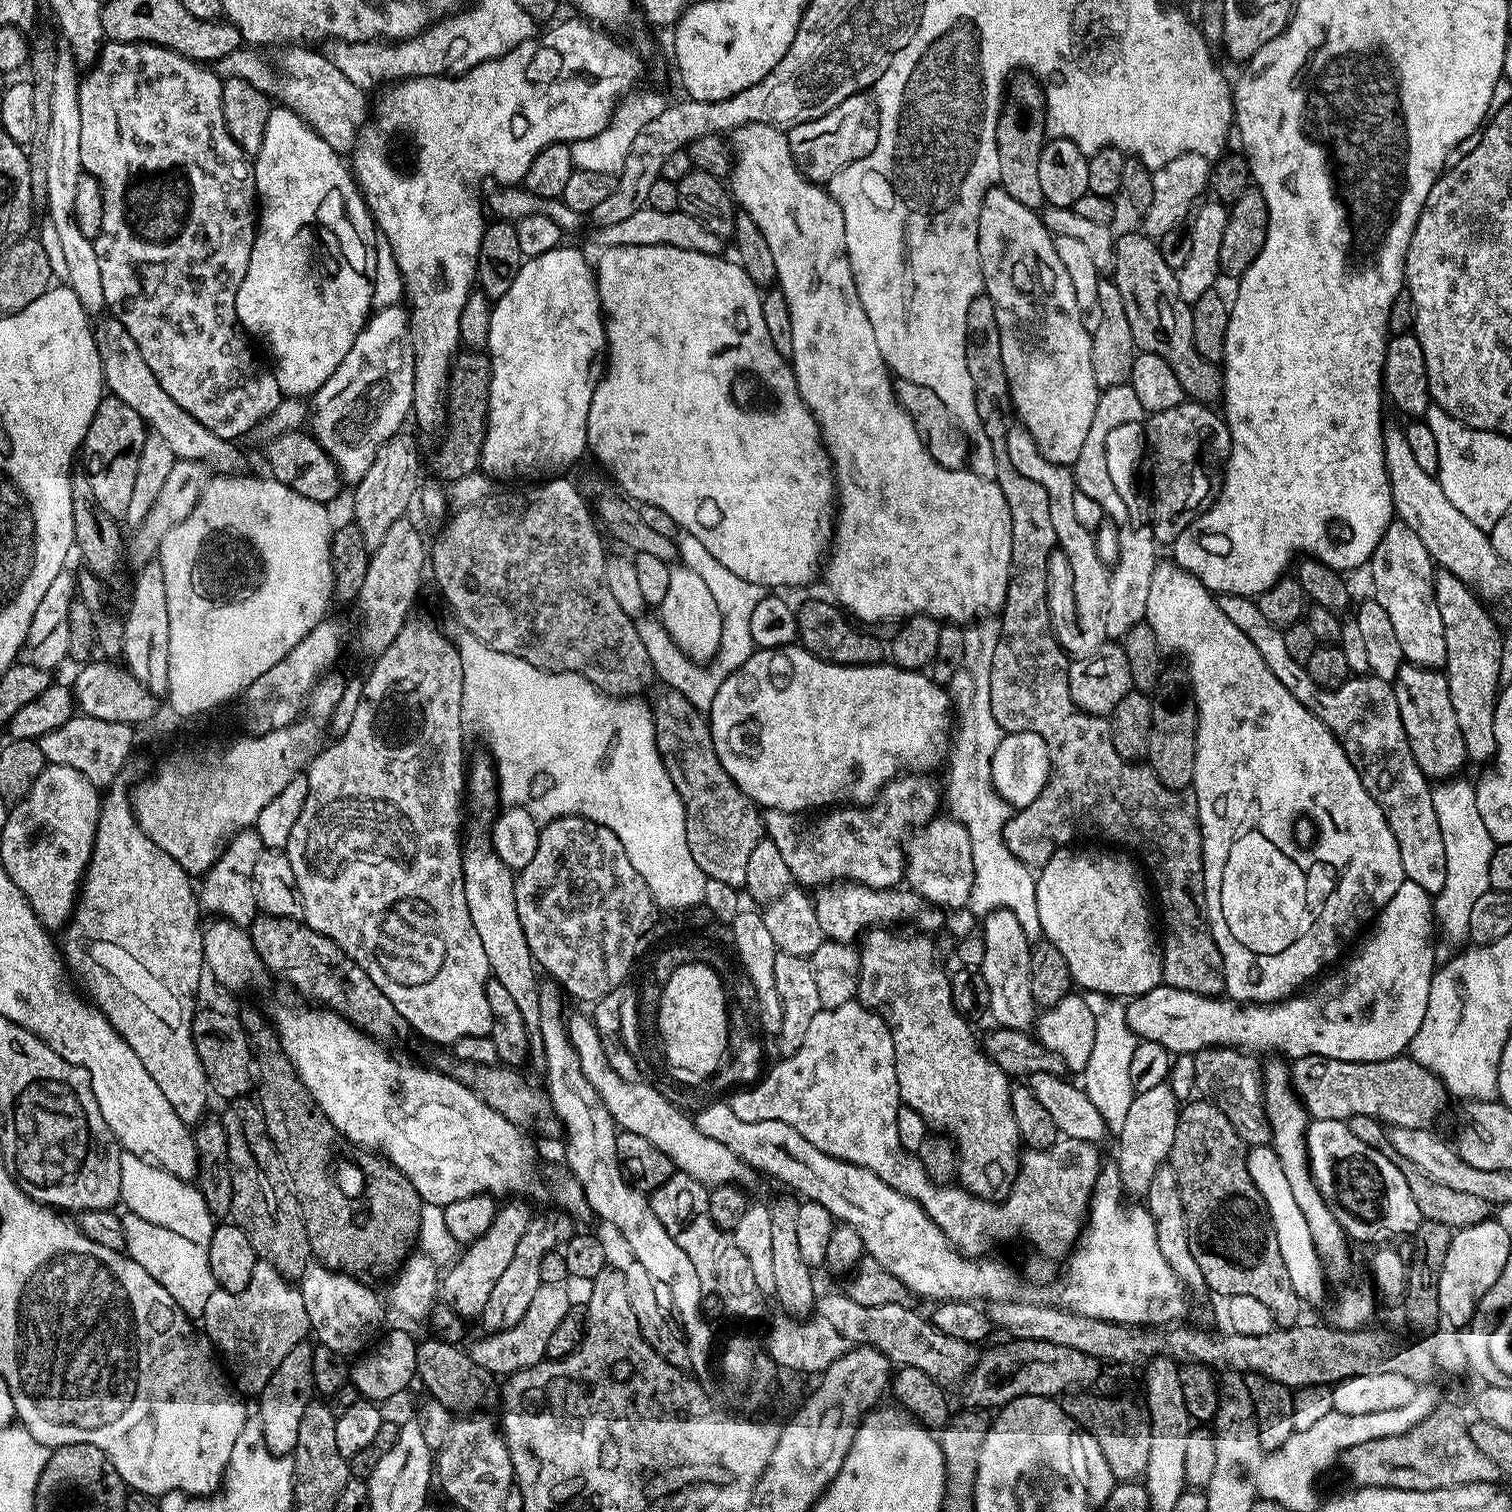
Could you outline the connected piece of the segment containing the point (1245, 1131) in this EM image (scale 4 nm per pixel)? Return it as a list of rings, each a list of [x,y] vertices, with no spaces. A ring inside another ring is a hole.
[[[1204,1048],[1194,1055],[1196,1086],[1201,1097],[1212,1101],[1234,1126],[1245,1145],[1271,1145],[1272,1127],[1264,1109],[1264,1077],[1262,1064],[1255,1055],[1238,1048]]]

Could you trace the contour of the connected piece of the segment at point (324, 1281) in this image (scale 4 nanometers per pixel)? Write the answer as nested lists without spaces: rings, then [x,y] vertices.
[[[319,1262],[309,1264],[298,1281],[302,1302],[306,1302],[306,1318],[311,1335],[316,1335],[319,1343],[345,1358],[351,1357],[351,1352],[363,1353],[381,1335],[380,1327],[384,1324],[385,1301],[381,1297],[380,1301],[375,1290],[367,1288],[364,1282]]]

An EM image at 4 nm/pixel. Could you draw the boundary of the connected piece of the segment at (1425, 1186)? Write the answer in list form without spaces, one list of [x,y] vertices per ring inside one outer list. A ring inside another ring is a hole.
[[[1358,1114],[1351,1116],[1346,1122],[1350,1126],[1354,1138],[1358,1138],[1358,1142],[1366,1142],[1366,1146],[1374,1146],[1374,1150],[1386,1154],[1386,1158],[1390,1158],[1390,1162],[1394,1162],[1394,1166],[1398,1166],[1398,1170],[1402,1170],[1402,1178],[1406,1178],[1406,1186],[1410,1186],[1410,1194],[1414,1194],[1414,1203],[1417,1204],[1418,1210],[1425,1220],[1445,1224],[1446,1227],[1455,1230],[1474,1226],[1493,1215],[1493,1205],[1478,1198],[1476,1194],[1462,1194],[1462,1190],[1450,1190],[1450,1186],[1442,1186],[1442,1182],[1434,1182],[1434,1178],[1430,1178],[1430,1174],[1426,1174],[1426,1170],[1422,1170],[1414,1162],[1410,1162],[1410,1158],[1405,1158],[1397,1150],[1395,1144],[1389,1140],[1385,1125],[1376,1117]]]

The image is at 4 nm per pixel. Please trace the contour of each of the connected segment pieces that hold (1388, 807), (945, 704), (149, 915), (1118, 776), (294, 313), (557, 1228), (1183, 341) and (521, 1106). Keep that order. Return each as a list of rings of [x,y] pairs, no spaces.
[[[1246,596],[1219,597],[1220,609],[1254,646],[1266,662],[1270,674],[1306,706],[1336,736],[1344,753],[1350,758],[1354,770],[1362,778],[1362,786],[1378,802],[1394,838],[1398,842],[1398,854],[1402,858],[1402,870],[1410,882],[1418,882],[1422,890],[1439,894],[1446,886],[1446,842],[1442,842],[1442,830],[1438,826],[1438,814],[1434,814],[1430,780],[1418,768],[1402,726],[1402,714],[1398,714],[1396,689],[1389,681],[1377,676],[1353,675],[1341,688],[1323,688],[1310,678],[1307,667],[1294,658],[1286,647],[1283,631],[1275,628],[1262,614],[1259,603]]]
[[[785,646],[783,648],[762,648],[753,651],[751,658],[749,658],[744,665],[736,672],[732,672],[724,679],[722,686],[718,690],[718,694],[714,694],[714,702],[710,709],[710,727],[712,729],[712,737],[714,738],[714,750],[718,754],[718,758],[722,762],[722,766],[726,770],[726,774],[730,774],[730,778],[734,778],[734,782],[742,790],[742,794],[746,794],[758,805],[761,809],[767,810],[770,808],[777,808],[783,812],[802,812],[807,813],[809,810],[824,810],[829,806],[867,806],[876,797],[879,796],[881,790],[895,780],[897,776],[901,775],[905,770],[912,774],[932,774],[935,773],[935,768],[943,769],[946,761],[950,756],[950,733],[954,728],[954,703],[947,687],[935,684],[932,681],[931,675],[925,674],[920,670],[913,670],[910,668],[898,668],[891,662],[881,662],[878,664],[831,664],[825,660],[820,660],[814,654],[810,654],[804,648],[799,646]]]
[[[117,782],[111,785],[100,805],[100,817],[98,818],[98,830],[94,838],[92,857],[87,870],[84,872],[76,909],[72,912],[72,919],[68,921],[62,932],[62,937],[64,936],[62,955],[71,975],[75,979],[76,976],[80,979],[81,985],[79,984],[79,987],[86,993],[87,999],[99,1008],[100,1013],[110,1022],[110,1026],[114,1026],[114,1030],[130,1046],[130,1050],[134,1050],[134,1054],[138,1054],[142,1066],[146,1066],[146,1070],[150,1070],[150,1078],[154,1078],[154,1082],[158,1082],[158,1090],[162,1090],[162,1094],[166,1094],[170,1106],[174,1106],[174,1114],[178,1114],[178,1118],[182,1118],[184,1124],[195,1126],[205,1119],[206,1113],[209,1111],[209,1109],[207,1110],[208,1096],[210,1097],[208,1079],[202,1070],[202,1062],[198,1058],[198,1050],[194,1046],[194,1038],[192,1037],[192,1017],[198,1008],[198,1005],[196,1005],[196,991],[200,988],[200,975],[203,977],[206,972],[204,934],[202,923],[200,924],[202,909],[198,903],[198,892],[194,887],[193,877],[170,854],[162,850],[162,847],[156,845],[154,841],[151,841],[146,833],[141,830],[132,811],[129,789],[124,789],[122,784]]]
[[[987,294],[976,296],[974,302],[970,302],[970,310],[966,310],[966,330],[966,366],[970,370],[970,378],[974,378],[974,402],[978,402],[978,418],[982,421],[982,430],[986,430],[986,436],[994,446],[994,479],[1006,497],[1006,506],[1010,506],[1012,522],[1012,576],[1008,580],[1006,602],[998,616],[1000,641],[998,650],[994,650],[994,666],[990,666],[990,710],[994,710],[994,720],[998,722],[1001,733],[1033,732],[1041,736],[1046,742],[1052,763],[1052,773],[1048,775],[1042,794],[1038,794],[1030,806],[1019,809],[1006,822],[1004,842],[1014,858],[1033,870],[1043,866],[1060,848],[1067,848],[1077,842],[1109,840],[1112,843],[1109,845],[1119,846],[1135,854],[1150,873],[1154,896],[1160,899],[1164,924],[1168,927],[1168,933],[1162,936],[1163,983],[1167,987],[1199,996],[1219,997],[1224,992],[1224,959],[1212,937],[1212,928],[1208,925],[1204,847],[1196,793],[1162,786],[1147,763],[1124,760],[1122,754],[1114,750],[1111,723],[1105,717],[1091,716],[1089,712],[1082,711],[1072,700],[1068,681],[1070,656],[1060,649],[1052,633],[1052,612],[1048,609],[1048,563],[1052,560],[1052,551],[1058,548],[1058,534],[1050,519],[1050,494],[1046,494],[1045,488],[1038,486],[1038,482],[1022,478],[1022,474],[1018,474],[1018,469],[1010,463],[1010,454],[1006,454],[1006,434],[1013,427],[1014,413],[1006,370],[1002,366],[998,318],[994,318],[994,302],[990,302]]]
[[[283,106],[273,107],[270,118],[266,122],[266,134],[262,138],[262,146],[254,156],[254,179],[256,181],[256,194],[258,197],[258,227],[256,241],[250,250],[250,262],[246,266],[246,278],[242,278],[242,286],[238,286],[236,295],[236,319],[241,329],[249,337],[261,340],[268,344],[271,363],[278,386],[283,395],[288,398],[308,398],[315,394],[338,370],[342,358],[350,354],[350,346],[354,346],[354,338],[367,324],[370,313],[373,311],[372,295],[376,285],[376,245],[378,243],[378,229],[368,210],[364,197],[350,171],[349,165],[342,161],[341,153],[335,152],[331,146],[318,135],[314,129],[308,127],[300,117],[295,116],[289,108]]]
[[[551,1211],[544,1212],[541,1216],[540,1213],[533,1215],[532,1221],[528,1223],[518,1242],[518,1247],[510,1257],[509,1264],[506,1265],[506,1270],[498,1277],[498,1282],[494,1282],[494,1291],[490,1294],[490,1298],[486,1298],[486,1310],[482,1310],[482,1314],[478,1317],[479,1323],[484,1323],[485,1333],[495,1334],[522,1322],[526,1310],[530,1310],[530,1302],[534,1294],[538,1294],[540,1289],[542,1262],[546,1254],[557,1251],[574,1235],[573,1217],[567,1212]]]
[[[1140,230],[1116,236],[1114,283],[1118,286],[1118,294],[1122,294],[1122,306],[1126,306],[1130,334],[1134,334],[1137,349],[1166,358],[1189,401],[1215,405],[1215,400],[1217,403],[1224,394],[1223,371],[1213,361],[1198,354],[1198,346],[1194,346],[1192,305],[1181,298],[1178,275],[1166,266],[1160,245],[1153,237],[1145,236]]]
[[[463,1062],[455,1065],[456,1069],[451,1069],[450,1075],[458,1082],[462,1082],[473,1092],[483,1097],[485,1103],[490,1105],[502,1118],[510,1122],[519,1124],[521,1128],[531,1129],[533,1133],[541,1132],[544,1136],[552,1136],[561,1131],[562,1125],[556,1119],[556,1114],[552,1110],[552,1104],[548,1100],[547,1091],[531,1088],[522,1077],[519,1071],[508,1066],[489,1066],[486,1064],[465,1064]]]

